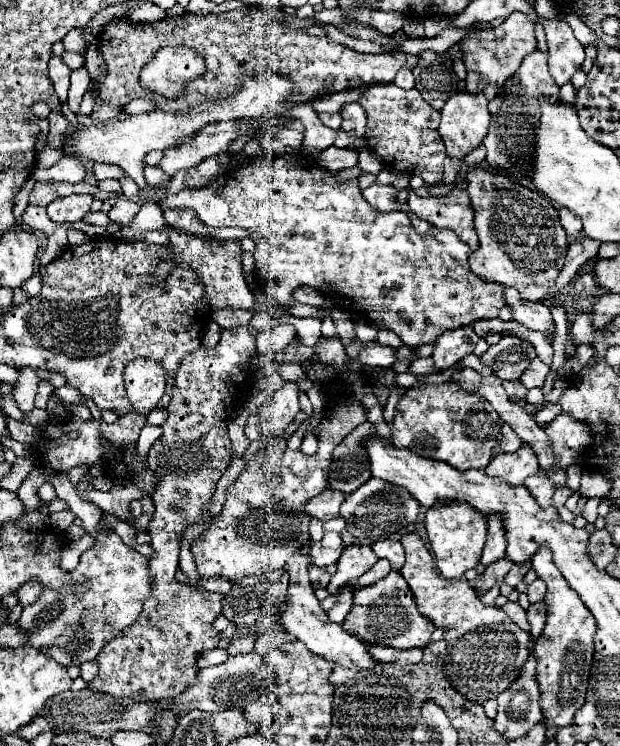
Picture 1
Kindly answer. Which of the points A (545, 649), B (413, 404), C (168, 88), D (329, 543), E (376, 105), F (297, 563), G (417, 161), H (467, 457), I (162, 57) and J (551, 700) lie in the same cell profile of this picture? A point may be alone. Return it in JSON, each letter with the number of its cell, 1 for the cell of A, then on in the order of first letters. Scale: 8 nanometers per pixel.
{"A":1,"B":2,"C":3,"D":4,"E":5,"F":6,"G":5,"H":2,"I":3,"J":1}

